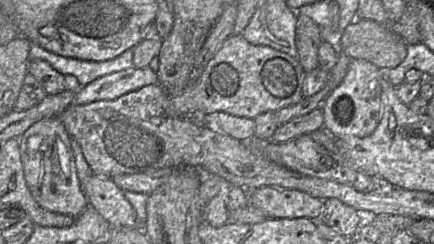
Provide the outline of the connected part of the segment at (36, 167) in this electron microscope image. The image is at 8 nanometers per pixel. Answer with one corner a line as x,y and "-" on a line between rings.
58,116
30,126
19,137
19,148
24,178
35,201
48,211
78,217
89,202
78,178
71,137

